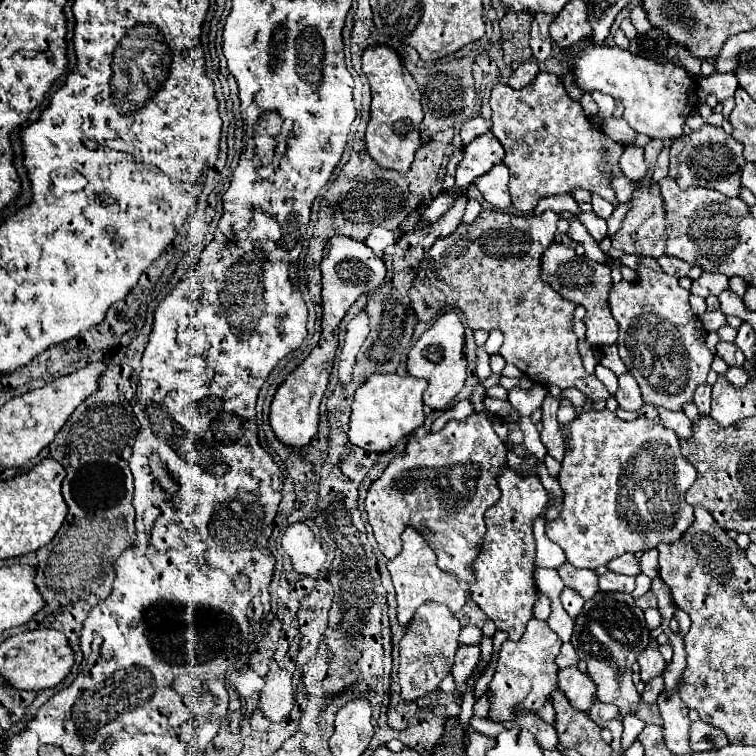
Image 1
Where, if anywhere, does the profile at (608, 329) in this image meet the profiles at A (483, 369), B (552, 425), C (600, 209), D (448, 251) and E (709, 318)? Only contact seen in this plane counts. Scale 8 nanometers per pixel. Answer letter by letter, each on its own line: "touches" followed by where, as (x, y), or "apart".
A: apart
B: apart
C: apart
D: touches (548, 283)
E: apart

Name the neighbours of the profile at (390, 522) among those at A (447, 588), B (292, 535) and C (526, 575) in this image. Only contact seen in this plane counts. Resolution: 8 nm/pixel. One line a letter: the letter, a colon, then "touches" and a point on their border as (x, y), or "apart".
A: touches (429, 546)
B: apart
C: touches (485, 524)

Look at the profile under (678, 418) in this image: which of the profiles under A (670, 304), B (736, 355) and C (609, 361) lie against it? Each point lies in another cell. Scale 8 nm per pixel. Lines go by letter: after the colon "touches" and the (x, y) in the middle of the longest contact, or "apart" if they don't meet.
A: touches (670, 409)
B: apart
C: apart

